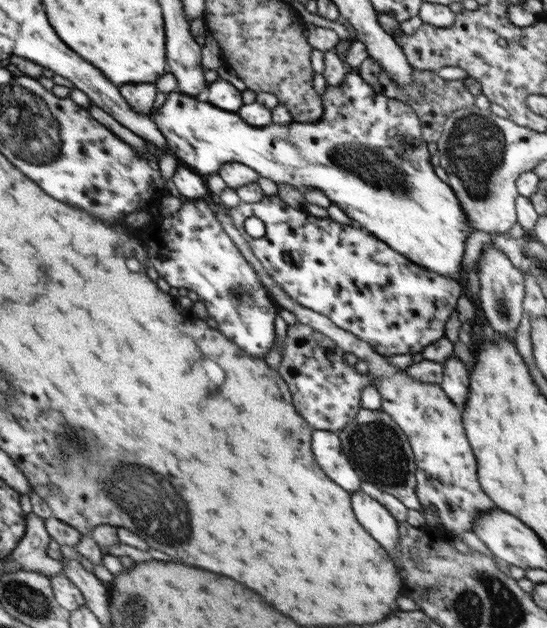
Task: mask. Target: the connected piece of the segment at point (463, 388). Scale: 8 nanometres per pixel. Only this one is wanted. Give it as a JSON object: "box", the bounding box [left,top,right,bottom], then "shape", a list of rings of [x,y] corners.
{"box":[441,354,469,406],"shape":[[[455,354],[450,355],[443,362],[444,364],[444,376],[442,377],[441,385],[444,388],[444,392],[457,405],[462,406],[466,404],[466,396],[468,396],[468,374],[469,370]]]}

